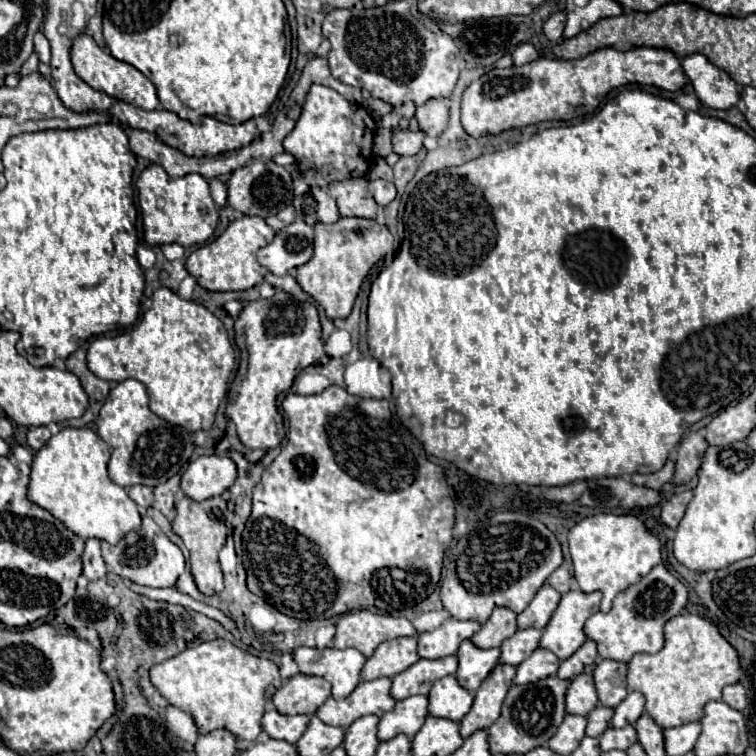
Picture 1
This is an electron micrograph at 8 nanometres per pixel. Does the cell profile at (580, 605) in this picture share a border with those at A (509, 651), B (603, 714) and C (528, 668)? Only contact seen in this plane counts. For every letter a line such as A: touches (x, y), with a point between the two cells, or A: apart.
A: touches (540, 638)
B: apart
C: touches (551, 652)

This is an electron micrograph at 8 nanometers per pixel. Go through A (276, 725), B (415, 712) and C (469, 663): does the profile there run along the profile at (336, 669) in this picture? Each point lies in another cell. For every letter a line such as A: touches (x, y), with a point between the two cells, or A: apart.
A: apart
B: apart
C: apart

